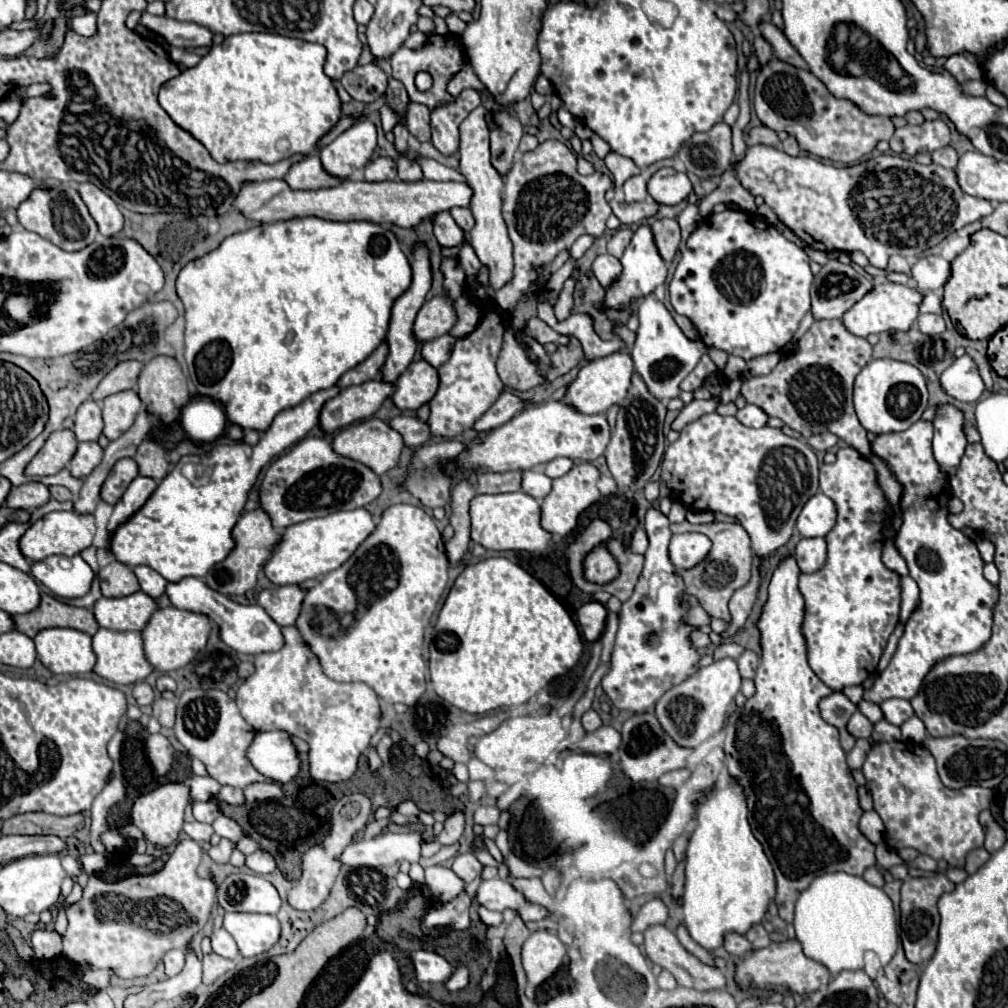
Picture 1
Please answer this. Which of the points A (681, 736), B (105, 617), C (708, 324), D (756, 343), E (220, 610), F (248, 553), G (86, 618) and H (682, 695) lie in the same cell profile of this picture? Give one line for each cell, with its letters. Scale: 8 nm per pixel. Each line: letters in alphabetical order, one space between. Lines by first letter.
A H
B
C D
E
F
G

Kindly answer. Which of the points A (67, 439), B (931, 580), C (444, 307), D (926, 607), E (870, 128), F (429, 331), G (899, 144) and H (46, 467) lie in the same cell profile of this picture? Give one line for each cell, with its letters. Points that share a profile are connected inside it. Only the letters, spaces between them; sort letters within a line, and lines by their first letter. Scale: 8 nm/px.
A H
B D
C F
E
G

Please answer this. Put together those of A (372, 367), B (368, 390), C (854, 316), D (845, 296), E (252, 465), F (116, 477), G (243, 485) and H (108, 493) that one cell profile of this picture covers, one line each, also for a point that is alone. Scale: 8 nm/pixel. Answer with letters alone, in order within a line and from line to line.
A
B
C
D
E G
F H

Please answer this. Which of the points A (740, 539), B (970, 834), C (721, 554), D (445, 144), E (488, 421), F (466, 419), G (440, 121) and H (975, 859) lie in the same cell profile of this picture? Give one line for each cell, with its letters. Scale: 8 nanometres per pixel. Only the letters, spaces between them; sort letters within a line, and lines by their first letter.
A C
B
D G
E
F
H

